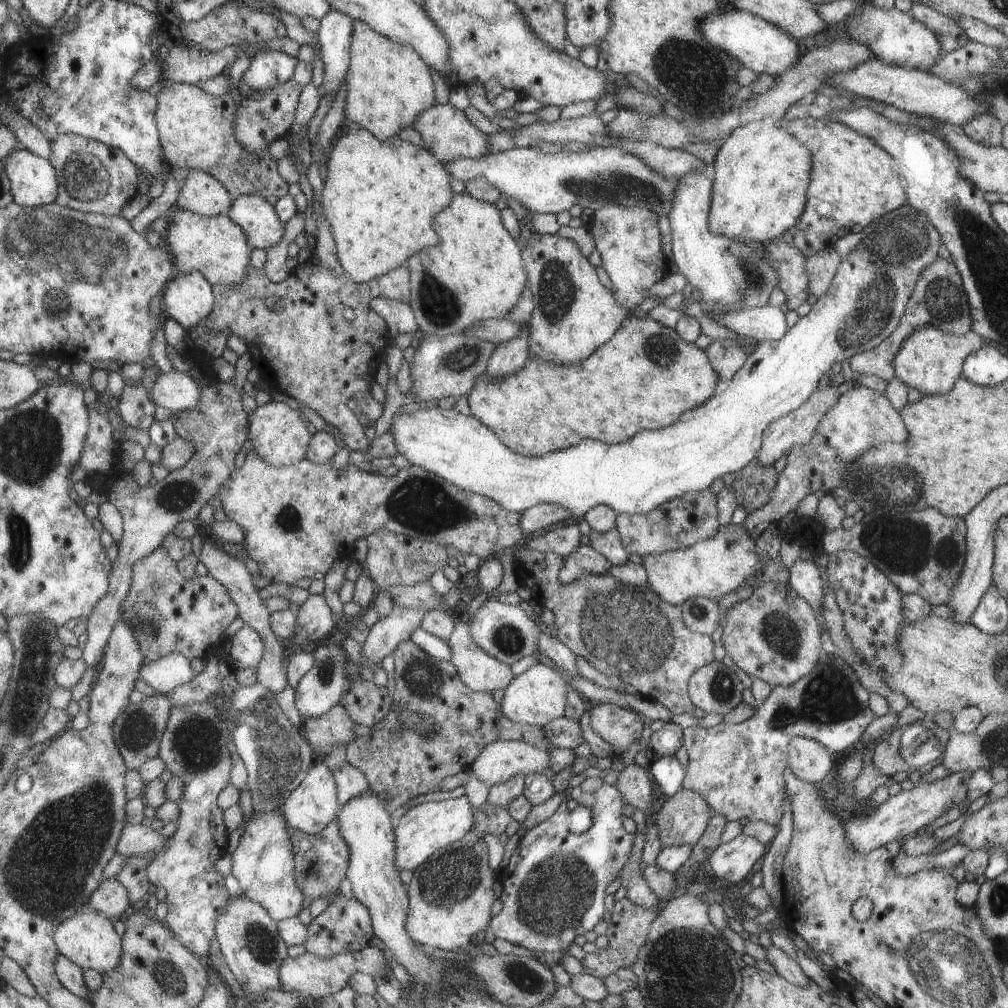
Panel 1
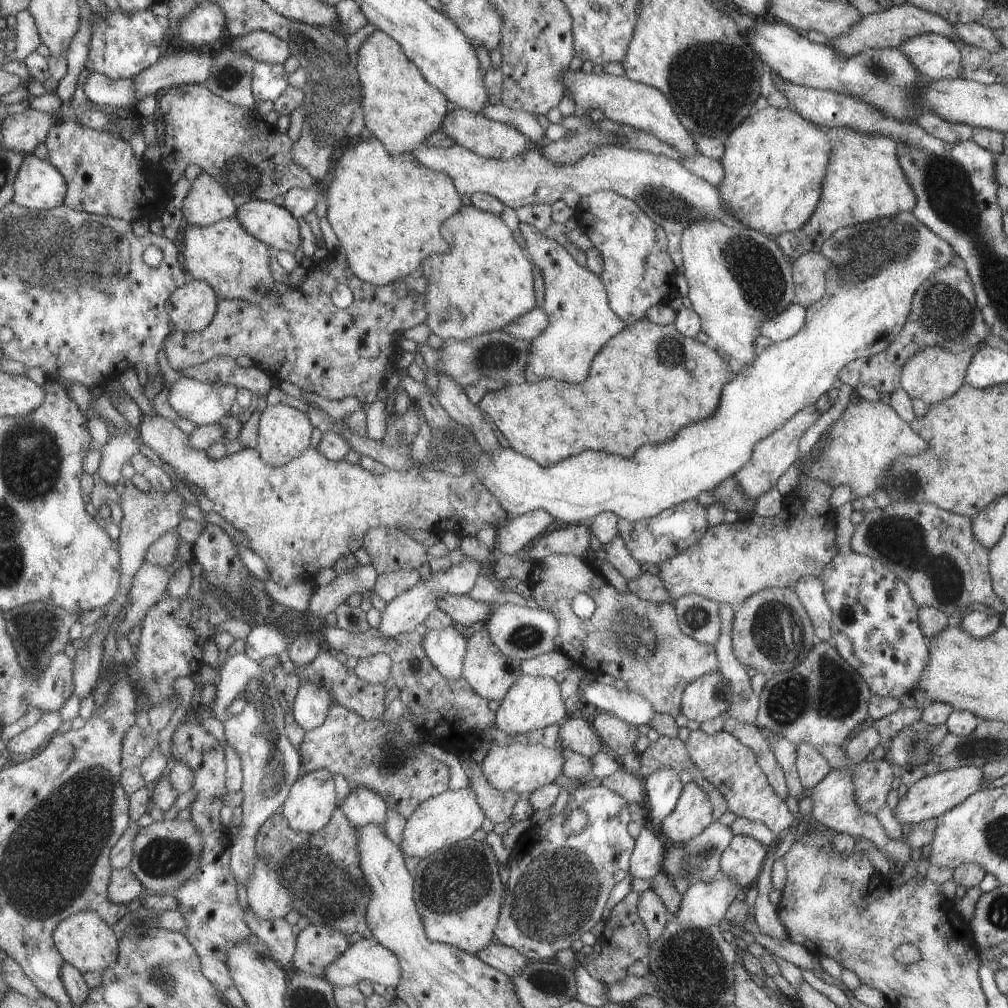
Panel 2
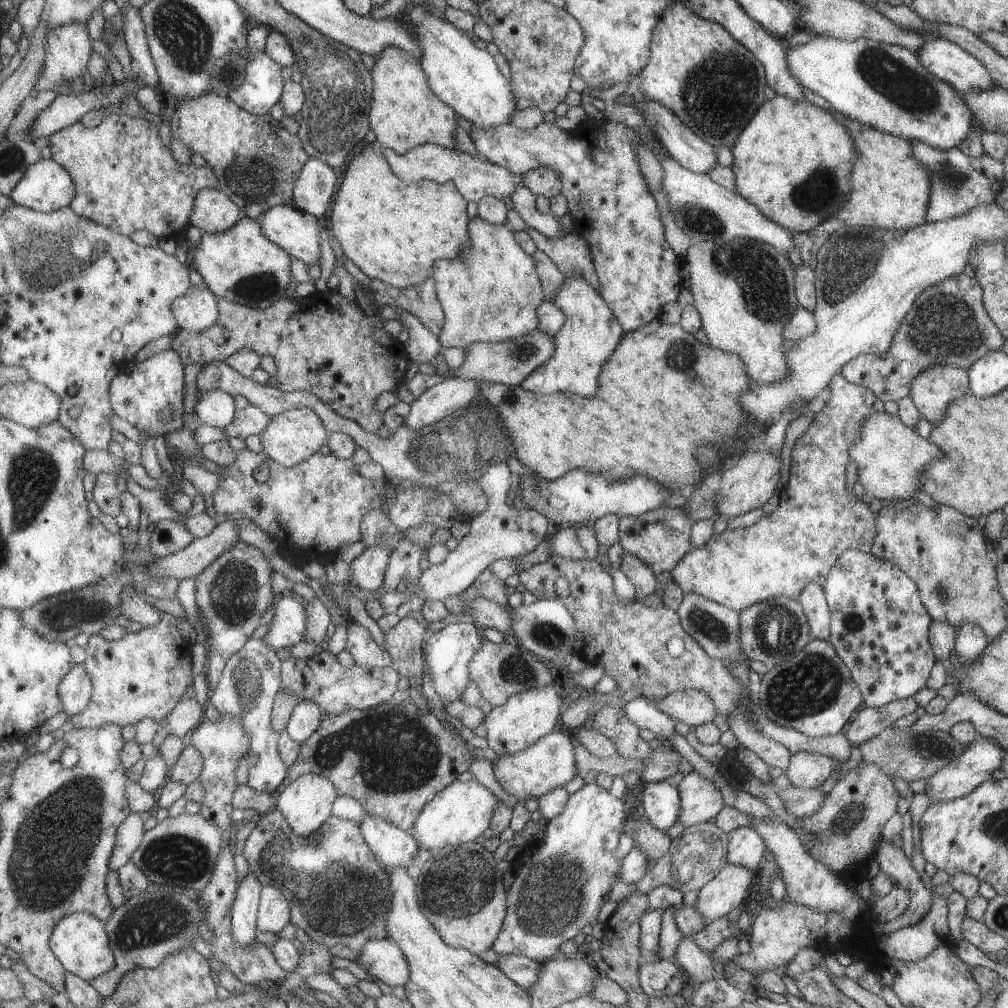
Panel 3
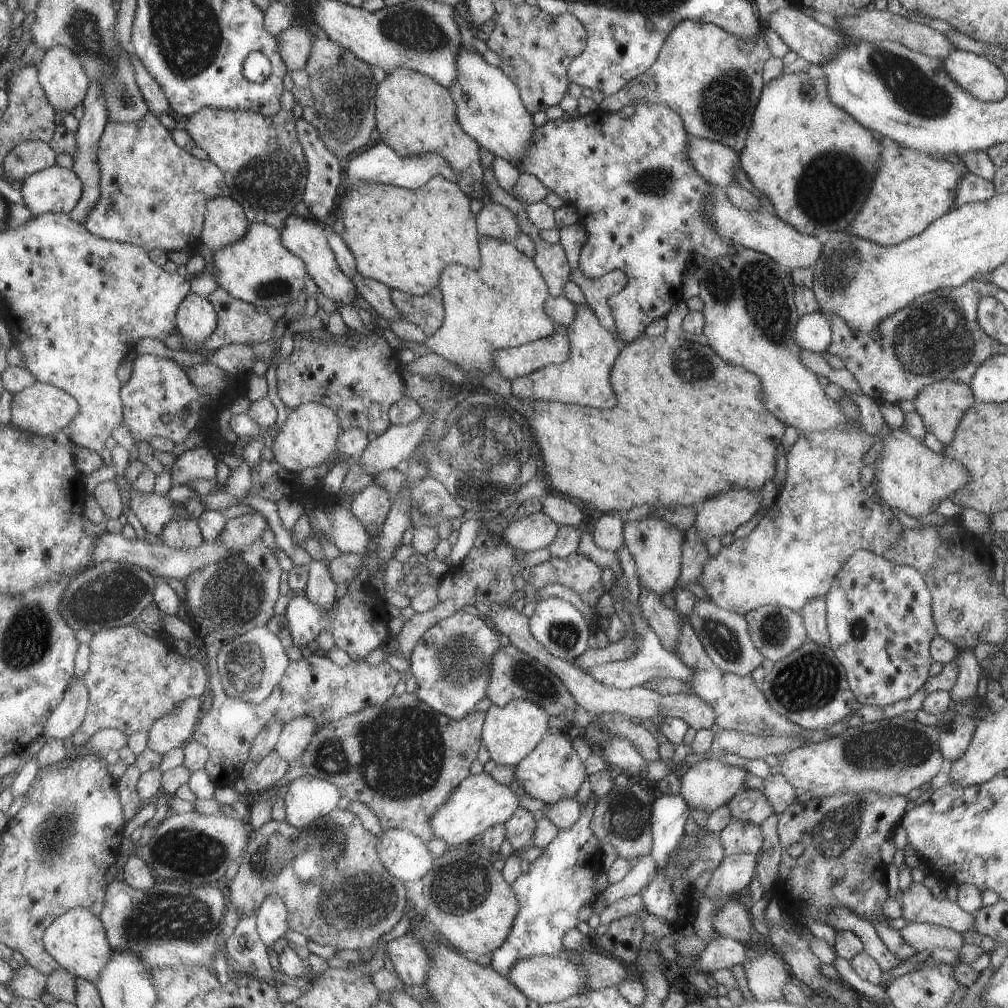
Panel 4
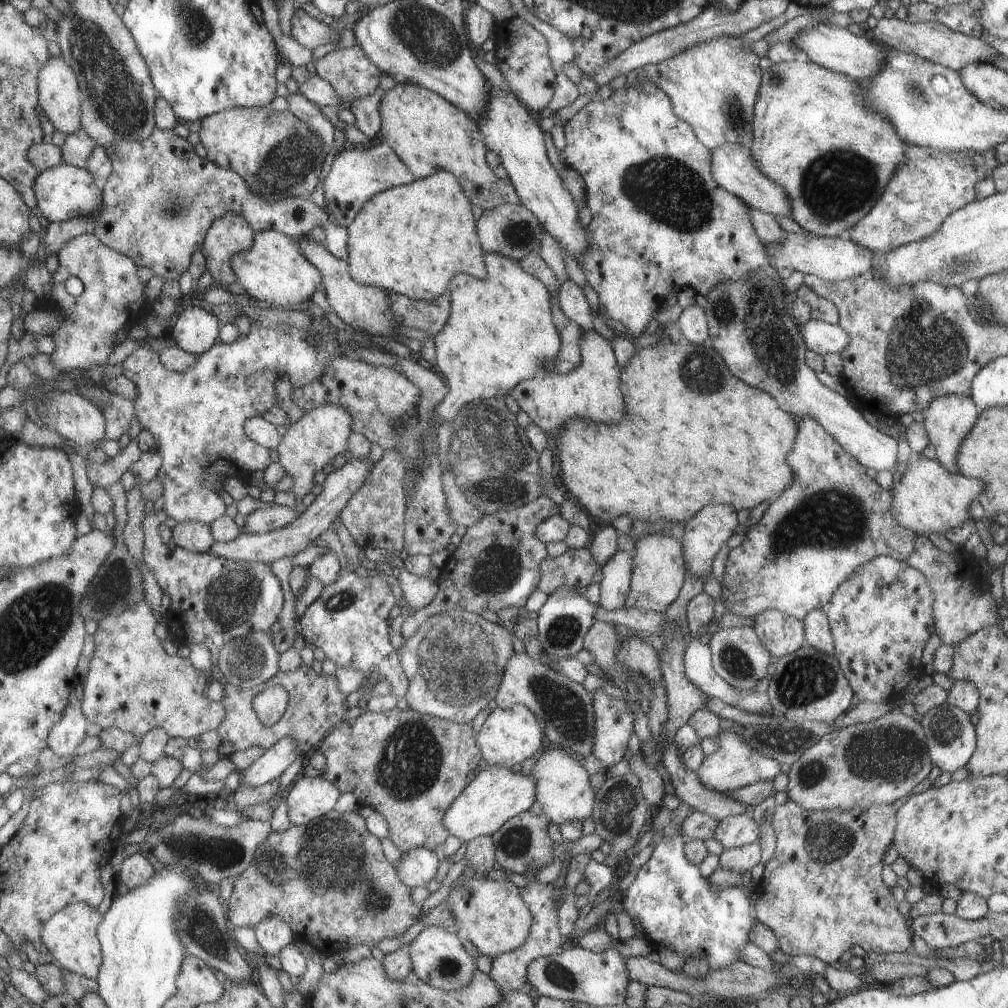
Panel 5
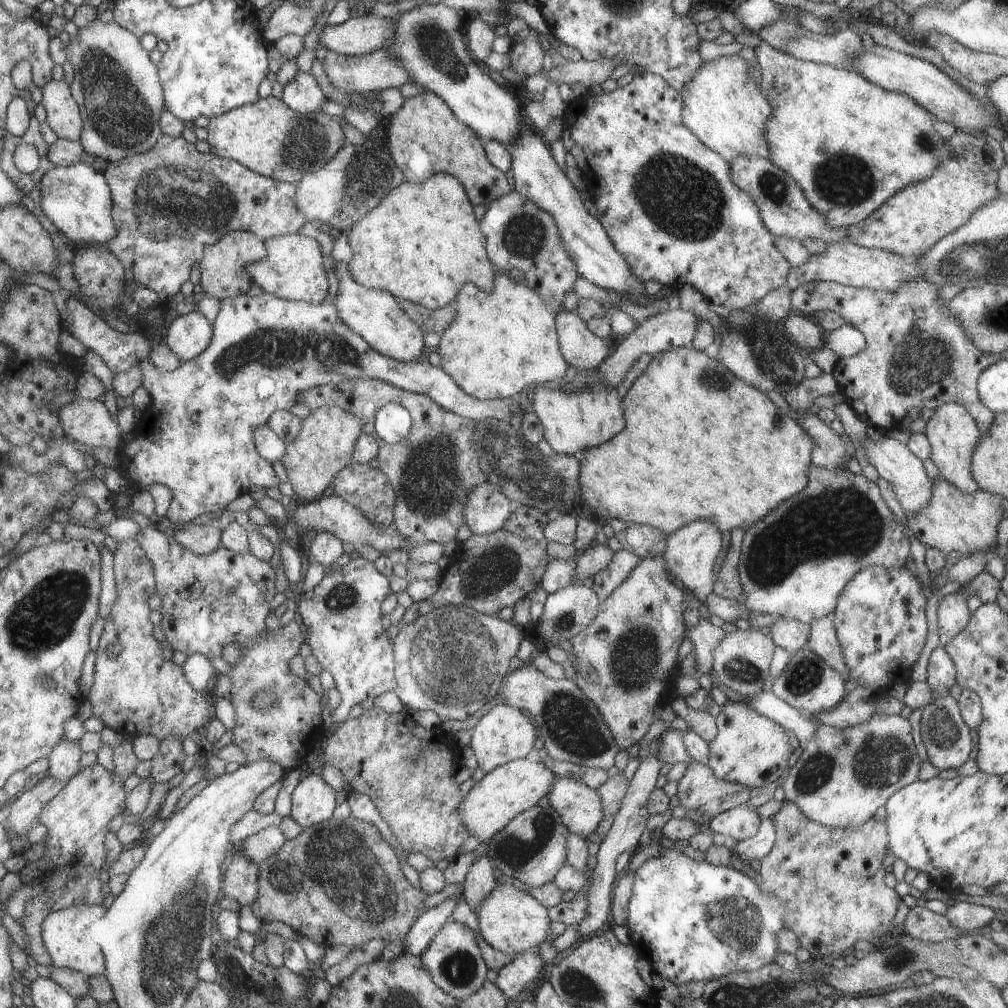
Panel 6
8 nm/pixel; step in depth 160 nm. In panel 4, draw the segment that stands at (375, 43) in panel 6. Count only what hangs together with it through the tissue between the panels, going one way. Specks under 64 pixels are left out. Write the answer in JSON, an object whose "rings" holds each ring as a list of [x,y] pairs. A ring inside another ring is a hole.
{"rings":[[[291,25],[276,34],[278,50],[286,62],[288,72],[304,68],[313,37],[305,28]]]}

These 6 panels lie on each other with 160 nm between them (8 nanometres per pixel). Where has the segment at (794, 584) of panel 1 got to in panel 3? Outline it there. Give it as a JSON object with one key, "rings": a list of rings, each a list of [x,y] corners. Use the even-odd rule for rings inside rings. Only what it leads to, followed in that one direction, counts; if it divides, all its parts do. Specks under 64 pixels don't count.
{"rings":[[[815,583],[807,584],[795,599],[799,601],[802,610],[806,611],[812,638],[827,641],[830,635],[830,614],[823,587]]]}

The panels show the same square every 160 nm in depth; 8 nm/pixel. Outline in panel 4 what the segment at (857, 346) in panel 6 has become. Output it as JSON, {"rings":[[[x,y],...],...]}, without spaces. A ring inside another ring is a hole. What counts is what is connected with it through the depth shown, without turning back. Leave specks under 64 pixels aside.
{"rings":[[[819,310],[801,315],[794,326],[796,344],[814,353],[825,352],[831,337],[829,318]]]}

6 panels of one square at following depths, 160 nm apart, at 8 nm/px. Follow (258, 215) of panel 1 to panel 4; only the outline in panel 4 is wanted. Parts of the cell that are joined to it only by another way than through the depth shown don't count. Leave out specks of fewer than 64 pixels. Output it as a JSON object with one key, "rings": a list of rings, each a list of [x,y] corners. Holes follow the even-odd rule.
{"rings":[[[291,212],[278,228],[282,245],[302,259],[306,266],[306,273],[310,275],[321,293],[333,300],[336,308],[341,304],[355,306],[356,304],[352,300],[354,294],[358,294],[357,288],[355,288],[353,280],[343,274],[342,269],[338,266],[337,257],[334,251],[330,249],[325,225],[324,221],[320,222],[315,218],[304,219]]]}

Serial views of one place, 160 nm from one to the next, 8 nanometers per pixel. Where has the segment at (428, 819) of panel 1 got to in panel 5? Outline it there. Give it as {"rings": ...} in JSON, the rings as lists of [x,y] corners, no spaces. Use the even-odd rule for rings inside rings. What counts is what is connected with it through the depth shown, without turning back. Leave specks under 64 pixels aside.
{"rings":[[[486,765],[466,784],[466,788],[458,797],[454,798],[454,802],[442,818],[442,825],[449,834],[456,836],[461,842],[469,842],[478,836],[491,836],[515,814],[527,811],[533,804],[536,786],[534,778],[529,775],[521,776],[499,765]]]}

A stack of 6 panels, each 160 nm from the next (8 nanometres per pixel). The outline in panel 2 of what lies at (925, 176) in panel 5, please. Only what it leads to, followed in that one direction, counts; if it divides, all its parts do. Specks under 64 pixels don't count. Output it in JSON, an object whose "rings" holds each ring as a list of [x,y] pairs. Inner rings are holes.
{"rings":[[[837,126],[826,130],[826,135],[835,146],[834,156],[830,158],[830,164],[826,174],[826,180],[822,184],[823,201],[818,201],[813,210],[810,220],[805,222],[798,230],[787,231],[779,235],[777,242],[783,254],[795,260],[802,257],[804,253],[821,250],[823,242],[826,241],[835,230],[862,224],[863,222],[875,221],[887,217],[912,212],[918,202],[914,187],[907,179],[906,172],[898,160],[897,144],[893,138],[881,134],[861,134],[849,126]]]}

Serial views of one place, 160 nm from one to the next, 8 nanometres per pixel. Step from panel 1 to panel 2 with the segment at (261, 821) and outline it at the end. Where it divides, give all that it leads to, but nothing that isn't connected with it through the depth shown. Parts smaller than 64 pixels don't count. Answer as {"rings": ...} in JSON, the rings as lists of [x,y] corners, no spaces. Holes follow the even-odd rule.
{"rings":[[[256,858],[253,864],[253,874],[247,882],[246,893],[248,908],[258,919],[277,920],[292,910],[290,898],[275,870],[271,870],[261,858]]]}

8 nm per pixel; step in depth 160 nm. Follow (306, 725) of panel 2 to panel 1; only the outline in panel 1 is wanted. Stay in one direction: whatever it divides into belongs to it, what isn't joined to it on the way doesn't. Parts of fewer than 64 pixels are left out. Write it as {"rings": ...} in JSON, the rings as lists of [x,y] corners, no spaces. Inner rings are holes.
{"rings":[[[328,640],[326,644],[321,644],[315,648],[313,652],[313,666],[309,672],[297,682],[297,685],[292,688],[294,693],[294,704],[298,710],[299,716],[302,720],[309,720],[309,718],[319,718],[327,713],[327,710],[334,706],[341,696],[341,692],[345,690],[345,652],[337,646],[337,644],[330,644]]]}

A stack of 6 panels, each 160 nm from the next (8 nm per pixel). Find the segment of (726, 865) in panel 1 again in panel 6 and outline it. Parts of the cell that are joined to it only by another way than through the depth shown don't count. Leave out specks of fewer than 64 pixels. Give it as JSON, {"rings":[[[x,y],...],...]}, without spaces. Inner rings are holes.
{"rings":[[[747,804],[727,809],[712,817],[706,829],[731,836],[737,841],[749,838],[758,832],[758,826],[761,824],[753,809]]]}

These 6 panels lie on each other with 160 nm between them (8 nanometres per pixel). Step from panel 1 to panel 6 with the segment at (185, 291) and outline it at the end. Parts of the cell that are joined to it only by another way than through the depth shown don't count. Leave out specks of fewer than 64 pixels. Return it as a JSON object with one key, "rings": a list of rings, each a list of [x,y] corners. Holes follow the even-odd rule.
{"rings":[[[191,311],[171,321],[164,342],[183,362],[197,357],[212,339],[213,326],[199,311]]]}

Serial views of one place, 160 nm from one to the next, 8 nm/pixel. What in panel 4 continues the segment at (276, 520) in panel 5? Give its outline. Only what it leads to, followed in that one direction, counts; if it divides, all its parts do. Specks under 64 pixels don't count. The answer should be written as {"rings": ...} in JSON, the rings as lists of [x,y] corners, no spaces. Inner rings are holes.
{"rings":[[[259,513],[230,518],[212,542],[223,545],[236,554],[259,539],[266,525]]]}

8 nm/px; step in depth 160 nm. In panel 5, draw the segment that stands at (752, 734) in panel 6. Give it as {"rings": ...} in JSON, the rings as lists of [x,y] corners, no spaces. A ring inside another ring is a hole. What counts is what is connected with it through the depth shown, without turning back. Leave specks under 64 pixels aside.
{"rings":[[[741,727],[738,733],[719,732],[718,746],[715,752],[708,754],[699,765],[695,774],[698,776],[699,782],[712,791],[727,793],[759,781],[771,781],[779,772],[779,764],[775,759],[763,757],[759,751],[749,746],[749,743],[742,738]]]}

